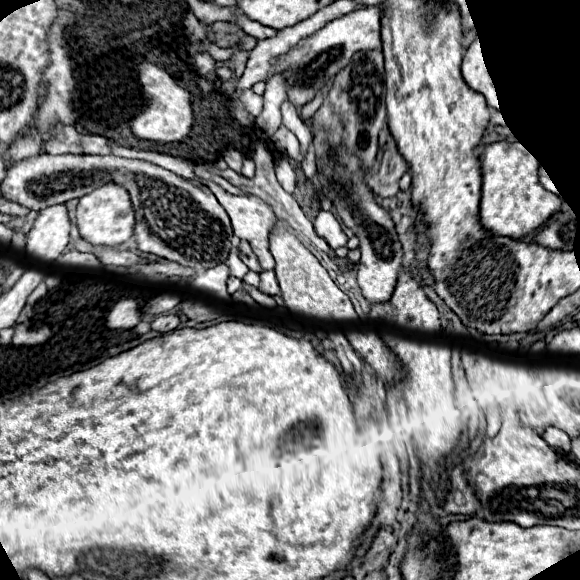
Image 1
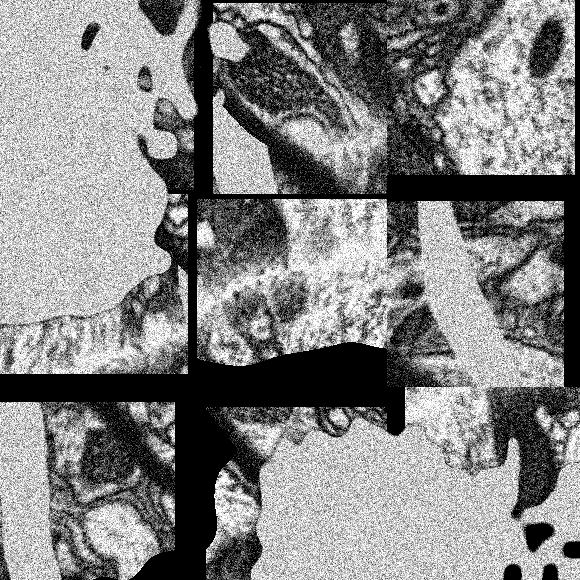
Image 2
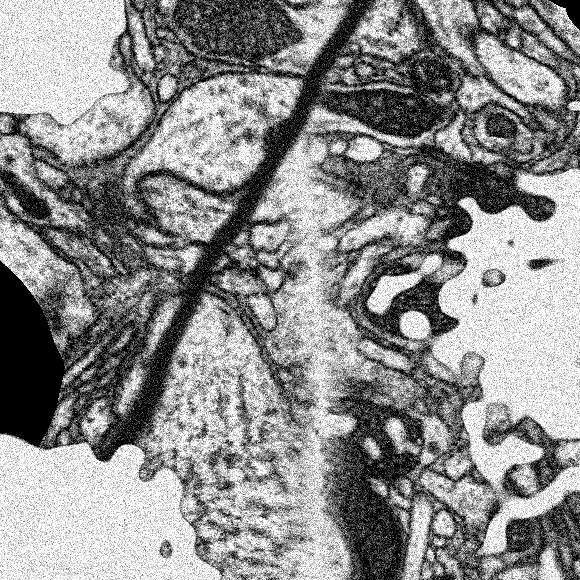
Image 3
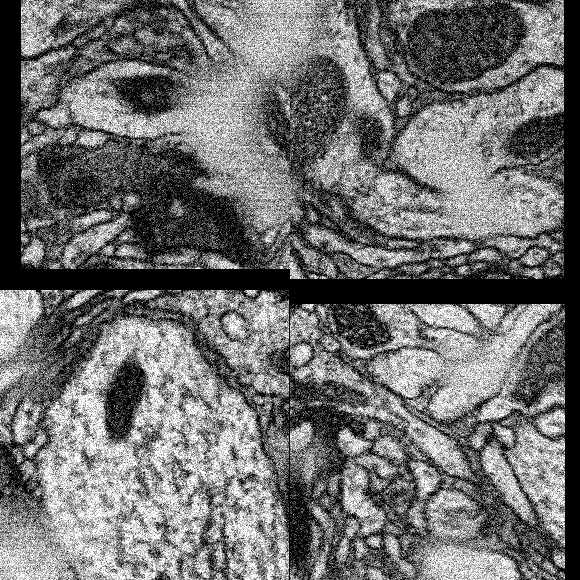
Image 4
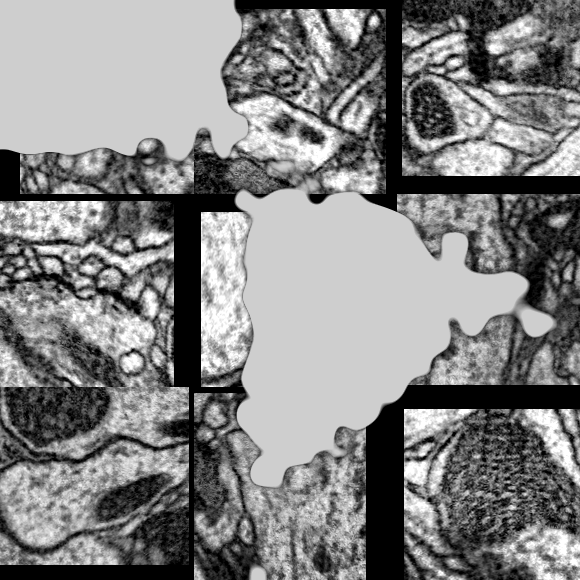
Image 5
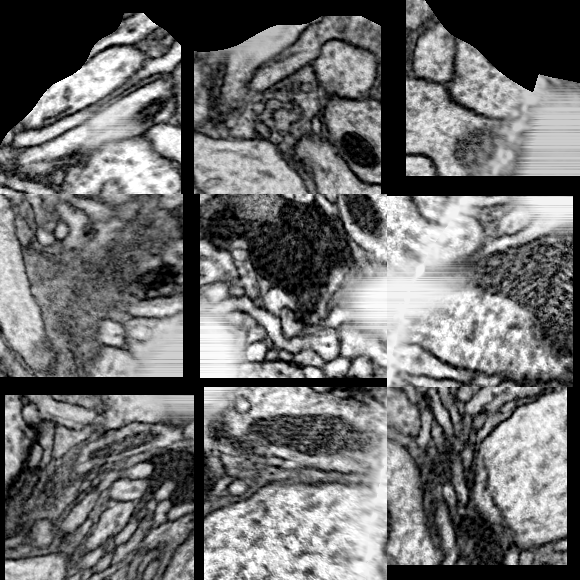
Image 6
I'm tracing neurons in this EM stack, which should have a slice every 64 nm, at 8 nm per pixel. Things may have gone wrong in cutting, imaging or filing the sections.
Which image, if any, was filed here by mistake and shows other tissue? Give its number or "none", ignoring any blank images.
none

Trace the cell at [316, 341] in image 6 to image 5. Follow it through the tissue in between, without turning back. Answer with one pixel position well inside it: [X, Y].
[90, 267]

